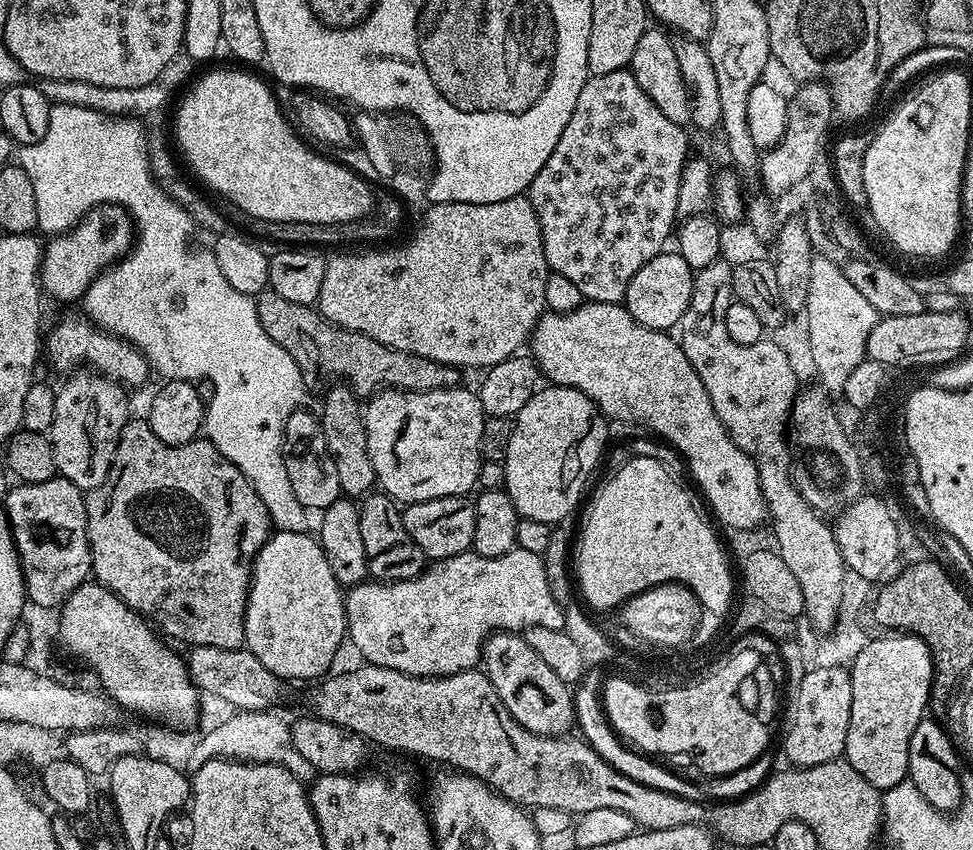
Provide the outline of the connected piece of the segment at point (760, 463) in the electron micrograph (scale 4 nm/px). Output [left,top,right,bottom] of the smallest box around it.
[678,259,846,634]

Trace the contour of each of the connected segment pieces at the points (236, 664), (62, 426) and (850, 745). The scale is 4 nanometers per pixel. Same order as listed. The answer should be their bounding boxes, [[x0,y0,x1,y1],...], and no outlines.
[[186,646,285,712],[50,370,130,490],[843,634,932,790]]

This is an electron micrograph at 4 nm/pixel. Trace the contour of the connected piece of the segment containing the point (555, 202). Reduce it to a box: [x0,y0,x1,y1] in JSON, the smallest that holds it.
[526,68,690,304]

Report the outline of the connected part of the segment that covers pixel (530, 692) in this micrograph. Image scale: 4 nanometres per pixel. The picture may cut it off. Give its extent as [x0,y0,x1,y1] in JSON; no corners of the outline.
[482,632,576,736]

